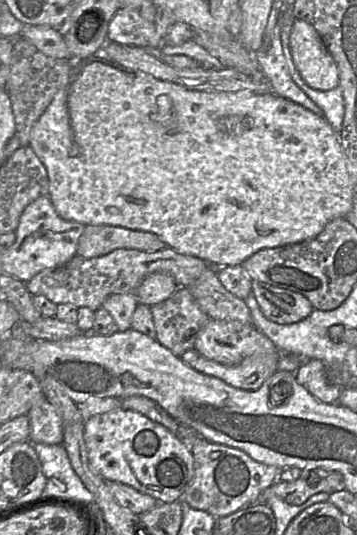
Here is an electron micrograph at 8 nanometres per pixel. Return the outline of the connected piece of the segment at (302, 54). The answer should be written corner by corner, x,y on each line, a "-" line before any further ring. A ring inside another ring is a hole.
296,18
289,46
294,64
308,86
320,91
339,86
337,64
311,24

